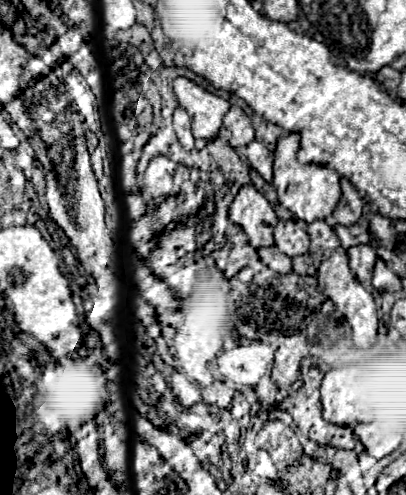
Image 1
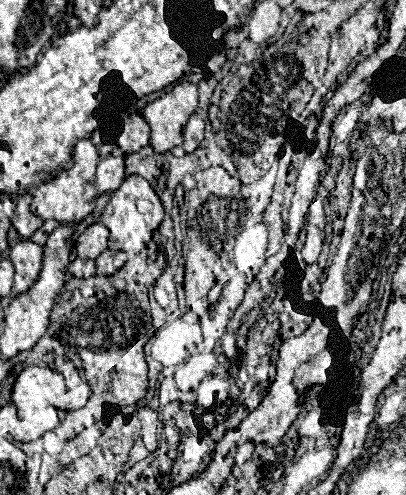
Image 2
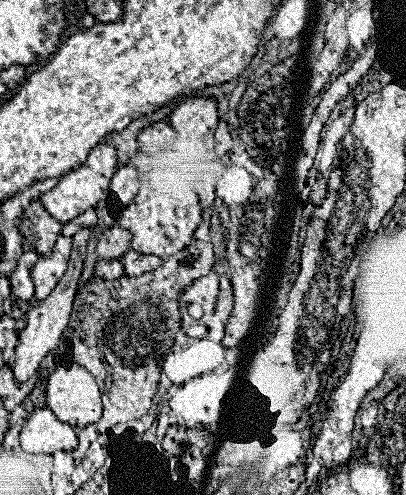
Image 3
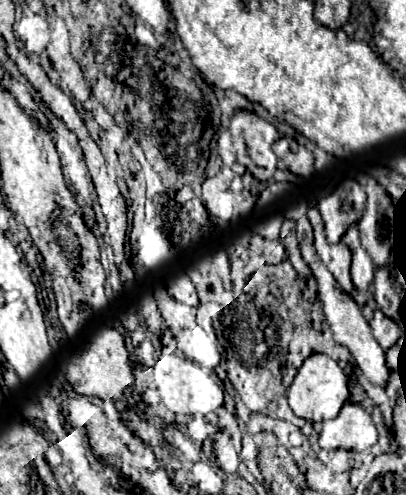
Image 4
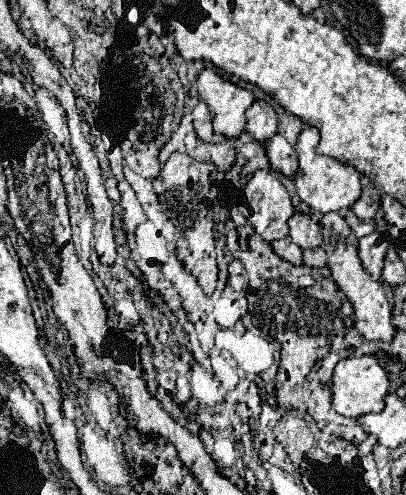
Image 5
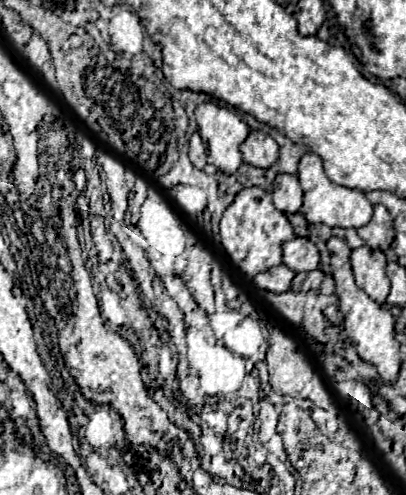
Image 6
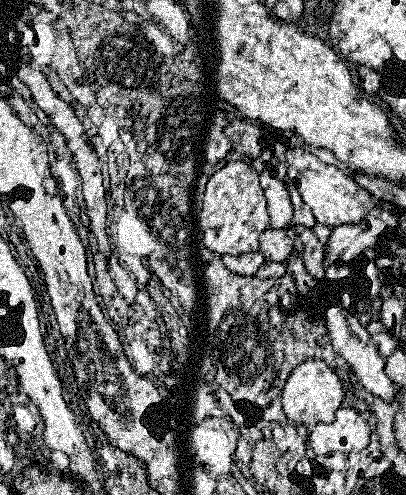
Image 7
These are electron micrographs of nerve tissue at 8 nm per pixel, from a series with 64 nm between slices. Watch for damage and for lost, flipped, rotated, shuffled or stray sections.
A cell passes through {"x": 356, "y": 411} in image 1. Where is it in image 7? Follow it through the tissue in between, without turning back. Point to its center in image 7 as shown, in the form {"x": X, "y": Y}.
{"x": 313, "y": 391}

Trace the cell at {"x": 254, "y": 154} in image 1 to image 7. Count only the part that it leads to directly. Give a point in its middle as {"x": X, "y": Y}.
{"x": 279, "y": 208}

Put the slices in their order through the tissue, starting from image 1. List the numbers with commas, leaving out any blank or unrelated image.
1, 5, 2, 6, 3, 4, 7

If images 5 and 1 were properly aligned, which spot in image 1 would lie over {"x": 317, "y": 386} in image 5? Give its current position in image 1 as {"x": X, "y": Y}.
{"x": 302, "y": 397}

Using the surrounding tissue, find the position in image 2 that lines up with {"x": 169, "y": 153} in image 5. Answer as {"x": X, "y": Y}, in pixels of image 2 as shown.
{"x": 226, "y": 161}

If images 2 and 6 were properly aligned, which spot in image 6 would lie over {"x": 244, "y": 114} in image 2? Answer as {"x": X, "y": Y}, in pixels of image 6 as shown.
{"x": 147, "y": 127}

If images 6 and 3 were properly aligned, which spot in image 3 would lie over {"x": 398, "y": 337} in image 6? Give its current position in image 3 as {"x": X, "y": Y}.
{"x": 19, "y": 325}

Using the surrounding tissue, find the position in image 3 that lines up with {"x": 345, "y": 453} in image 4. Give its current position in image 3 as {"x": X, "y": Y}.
{"x": 58, "y": 460}

